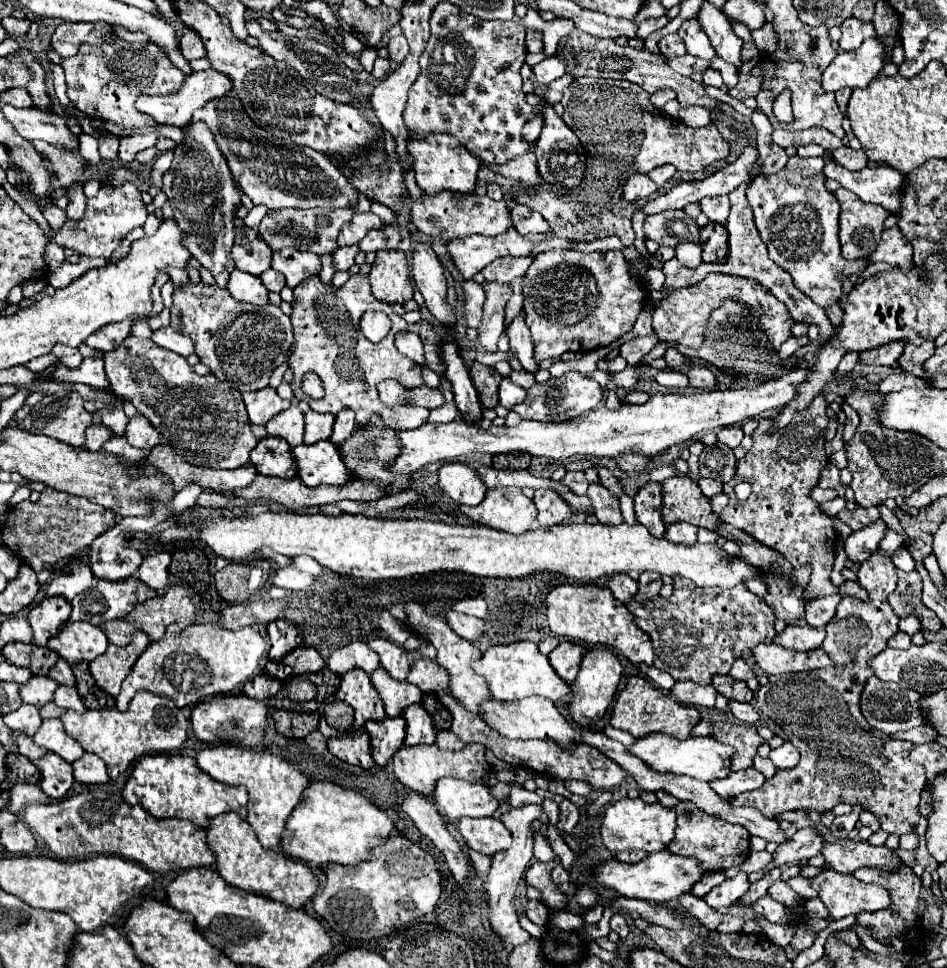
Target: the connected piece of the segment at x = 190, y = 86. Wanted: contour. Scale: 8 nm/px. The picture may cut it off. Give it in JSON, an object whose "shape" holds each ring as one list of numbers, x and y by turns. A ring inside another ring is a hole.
{"shape":[[208,69,208,71,200,71,200,73,194,73,186,79,186,83,182,85,182,89,174,95,164,95,164,97,156,97,156,95,140,95,138,97,138,111,146,113,146,115,152,115,158,123,164,123,164,125,174,125,174,127,186,127,186,123,190,121,192,117,192,111,196,111,198,107,206,105,210,99,220,99,224,97,226,93,232,91,232,83,230,83,230,77,228,75,222,75,214,69]]}

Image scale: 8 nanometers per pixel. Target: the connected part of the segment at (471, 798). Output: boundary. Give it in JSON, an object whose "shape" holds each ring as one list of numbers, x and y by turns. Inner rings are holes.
{"shape":[[440,779,434,791,438,811,450,821,460,817,492,817,498,809,498,799,482,783,462,779]]}

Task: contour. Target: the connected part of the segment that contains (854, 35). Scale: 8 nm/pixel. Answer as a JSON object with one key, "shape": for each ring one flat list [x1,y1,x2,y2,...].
{"shape":[[856,17,844,19,844,23,840,25,840,29,842,29,842,39,840,39,840,49,842,49,842,51,858,49,864,39,876,37,876,31,874,31,872,23,860,21,860,19,856,19]]}

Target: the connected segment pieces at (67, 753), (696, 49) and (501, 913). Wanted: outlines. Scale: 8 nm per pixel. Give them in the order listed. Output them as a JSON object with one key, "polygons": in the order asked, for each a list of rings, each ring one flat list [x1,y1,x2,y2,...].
{"polygons":[[[44,719,32,739,40,747,46,747,48,751,66,759,68,763,74,763,84,755,84,749,64,731,60,719]],[[686,19,682,23,682,27,678,29,678,35,682,37,682,41,684,41,684,45,686,45,686,49,688,49,690,55,696,55,696,57,706,59,706,61,710,61,712,57,716,57,712,45,710,45,710,39,702,31,698,19]],[[522,805,518,809,508,809,502,815,502,823,510,829,512,833,512,845,506,851,498,851,492,857,492,869,488,873,488,879,484,883,486,893,488,893,488,903,490,903,490,923,494,927,494,931,498,931,498,935,506,941,506,951,512,951,516,945,526,943,530,937,530,933,526,933,520,923,518,923,518,915,516,909,512,905,514,893,516,893,516,885,520,881,520,875,524,875,524,871,530,865,532,859,532,821,540,819,542,815,542,807,540,805]]]}

